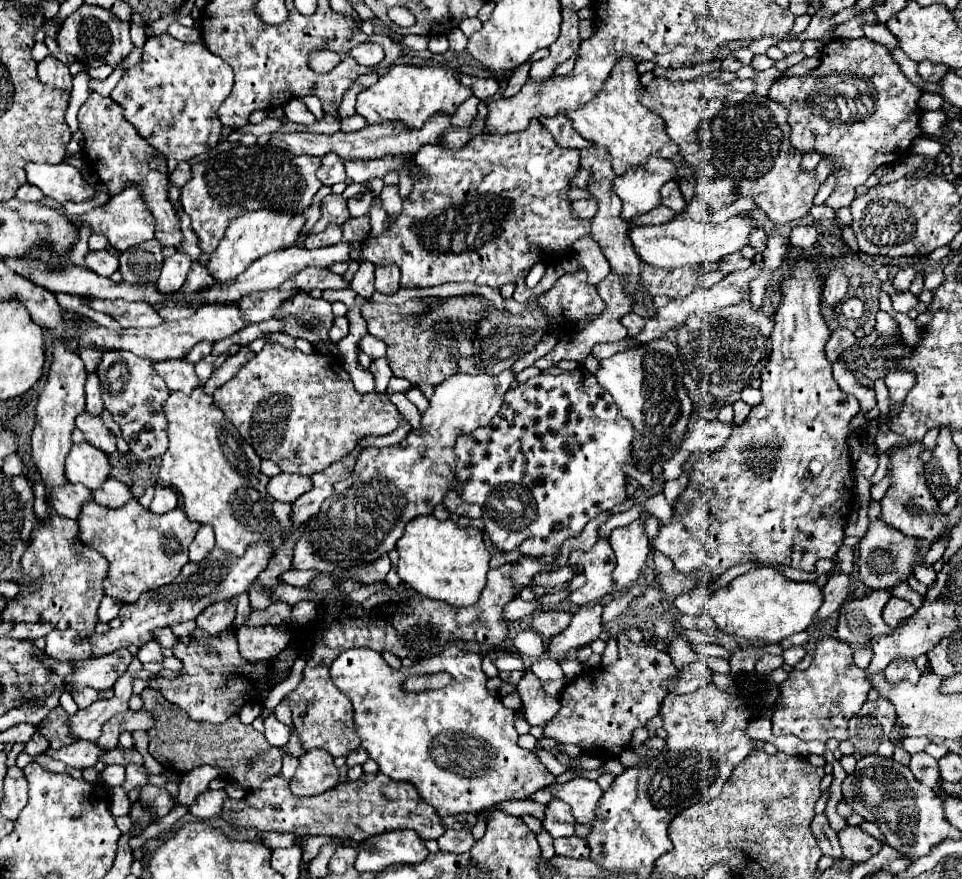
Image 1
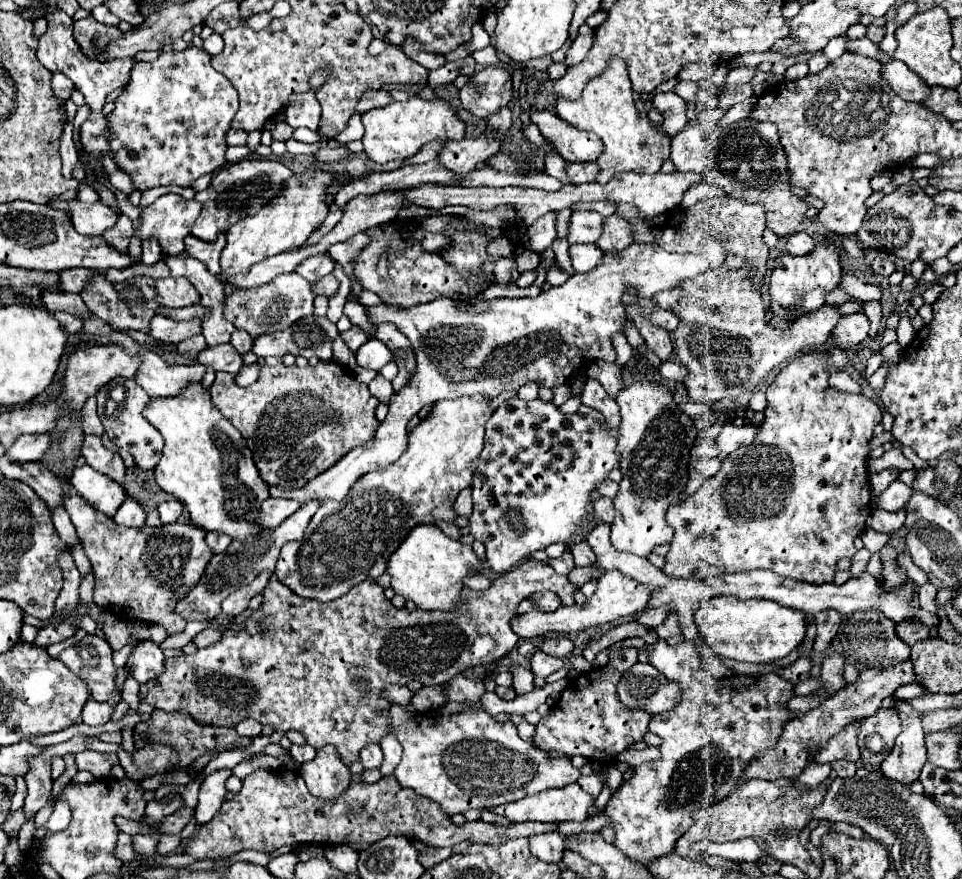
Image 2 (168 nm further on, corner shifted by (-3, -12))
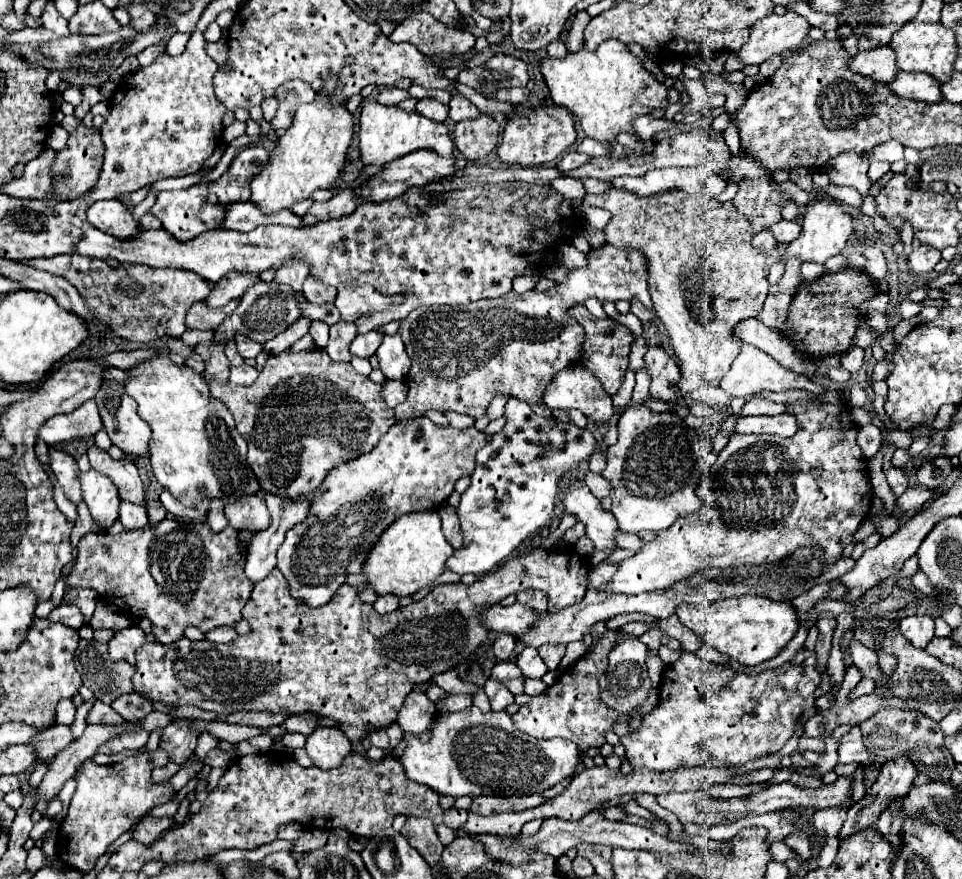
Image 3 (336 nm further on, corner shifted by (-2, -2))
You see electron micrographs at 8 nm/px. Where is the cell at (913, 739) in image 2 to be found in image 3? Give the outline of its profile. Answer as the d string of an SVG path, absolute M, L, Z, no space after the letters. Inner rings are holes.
M898 755L896 759L886 761L880 769L880 777L874 781L870 791L862 797L862 801L854 803L848 809L848 817L842 825L840 837L848 837L860 829L872 827L878 821L880 811L894 797L908 795L916 775L918 769L908 755Z

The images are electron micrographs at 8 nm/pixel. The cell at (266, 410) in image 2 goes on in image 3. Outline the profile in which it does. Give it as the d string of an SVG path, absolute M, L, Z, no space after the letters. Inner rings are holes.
M324 349L270 355L256 383L250 387L234 385L232 381L220 383L208 377L212 397L220 399L236 419L238 433L248 443L248 463L264 491L280 497L296 499L320 487L328 471L336 465L368 453L378 439L394 425L394 409L380 397L382 385L358 375L350 363L336 363Z

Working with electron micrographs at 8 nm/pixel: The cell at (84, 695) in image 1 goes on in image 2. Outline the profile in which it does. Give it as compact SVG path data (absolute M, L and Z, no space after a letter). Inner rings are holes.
M87 701L81 715L83 715L83 723L97 727L97 725L103 725L103 723L111 721L111 713L113 713L111 705L101 705L101 703L95 703L95 701Z

